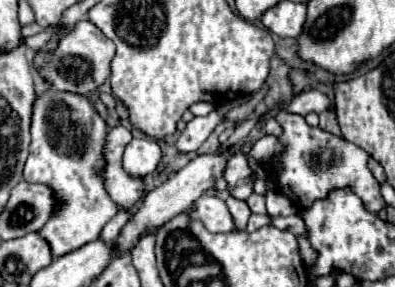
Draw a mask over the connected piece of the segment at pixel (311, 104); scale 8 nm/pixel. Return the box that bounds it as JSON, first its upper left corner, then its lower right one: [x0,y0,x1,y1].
[287,90,333,116]

